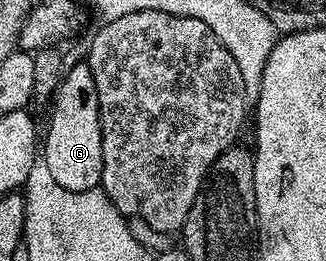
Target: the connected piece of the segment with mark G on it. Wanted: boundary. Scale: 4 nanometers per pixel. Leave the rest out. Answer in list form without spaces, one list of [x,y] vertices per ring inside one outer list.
[[[80,60],[77,66],[69,65],[65,69],[64,79],[55,92],[51,106],[52,119],[48,122],[48,135],[42,138],[42,160],[46,168],[50,168],[50,176],[54,176],[62,188],[70,188],[70,192],[97,189],[104,167],[100,105],[98,88],[94,88],[94,76],[87,61]]]

